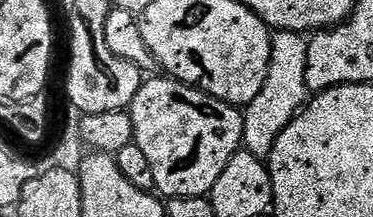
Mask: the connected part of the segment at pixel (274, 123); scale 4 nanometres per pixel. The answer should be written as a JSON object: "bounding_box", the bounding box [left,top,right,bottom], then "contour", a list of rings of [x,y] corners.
{"bounding_box":[243,30,310,158],"contour":[[[280,30],[272,33],[271,62],[267,70],[267,82],[263,82],[263,90],[259,92],[255,102],[244,105],[243,115],[245,125],[243,126],[244,151],[256,156],[267,158],[283,130],[287,127],[298,112],[304,109],[307,97],[310,95],[307,86],[307,50],[309,40],[299,32],[282,32]]]}

